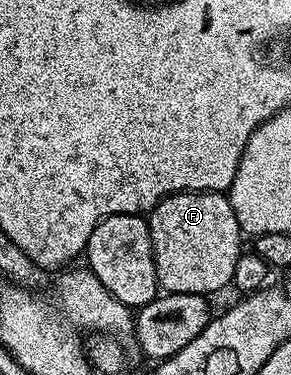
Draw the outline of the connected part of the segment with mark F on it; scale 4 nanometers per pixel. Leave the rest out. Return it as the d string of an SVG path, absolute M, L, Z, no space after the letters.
M180 191L177 195L167 195L157 207L152 208L147 220L154 249L154 265L165 292L208 297L211 291L220 291L232 283L234 265L238 265L238 257L242 253L242 232L227 194L219 191Z

